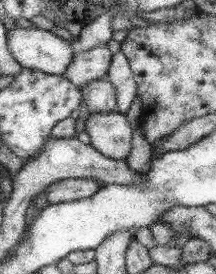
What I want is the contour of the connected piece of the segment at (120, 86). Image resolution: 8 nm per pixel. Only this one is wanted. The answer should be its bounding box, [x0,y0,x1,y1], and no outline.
[106,51,138,114]

